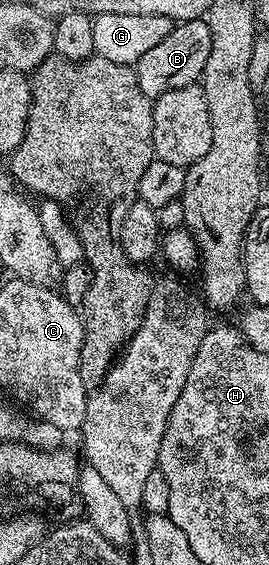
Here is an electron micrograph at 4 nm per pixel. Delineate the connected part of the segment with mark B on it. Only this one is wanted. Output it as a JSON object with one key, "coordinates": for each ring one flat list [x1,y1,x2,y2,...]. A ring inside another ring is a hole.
{"coordinates":[[206,19,184,20,176,23,169,34,165,34,162,42,151,47,133,66,135,77,141,90,154,102,161,94,169,90,184,88,196,83,205,70,205,62,209,62,209,46,213,46,213,34,209,34]]}

